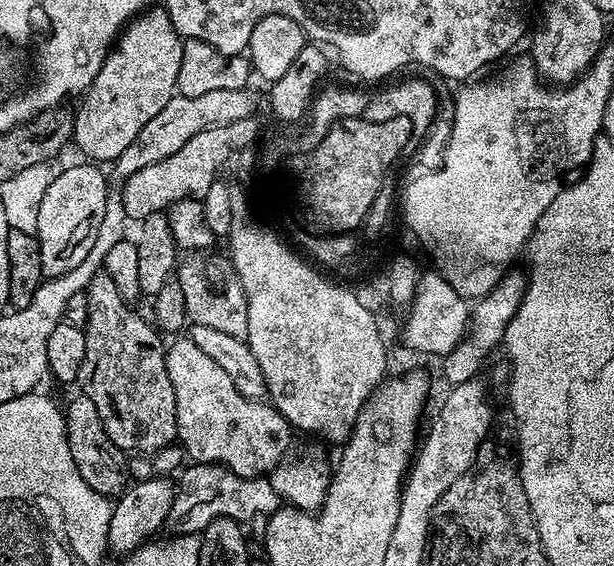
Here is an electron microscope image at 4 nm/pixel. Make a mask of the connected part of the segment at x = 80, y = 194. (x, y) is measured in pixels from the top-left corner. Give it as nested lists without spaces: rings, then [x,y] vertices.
[[[82,163],[86,164],[74,164],[58,172],[40,201],[36,235],[40,242],[40,266],[46,278],[68,274],[68,270],[76,270],[88,258],[104,218],[108,199],[106,176],[97,163]]]

